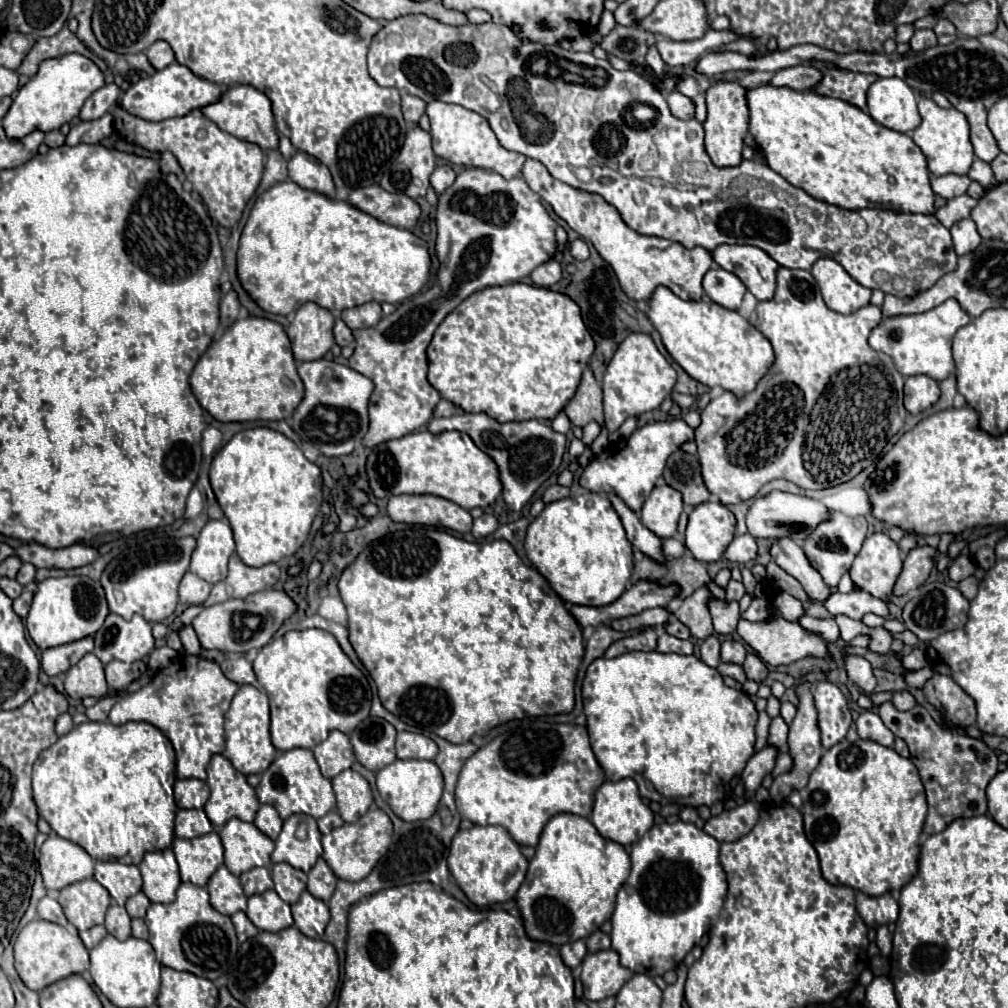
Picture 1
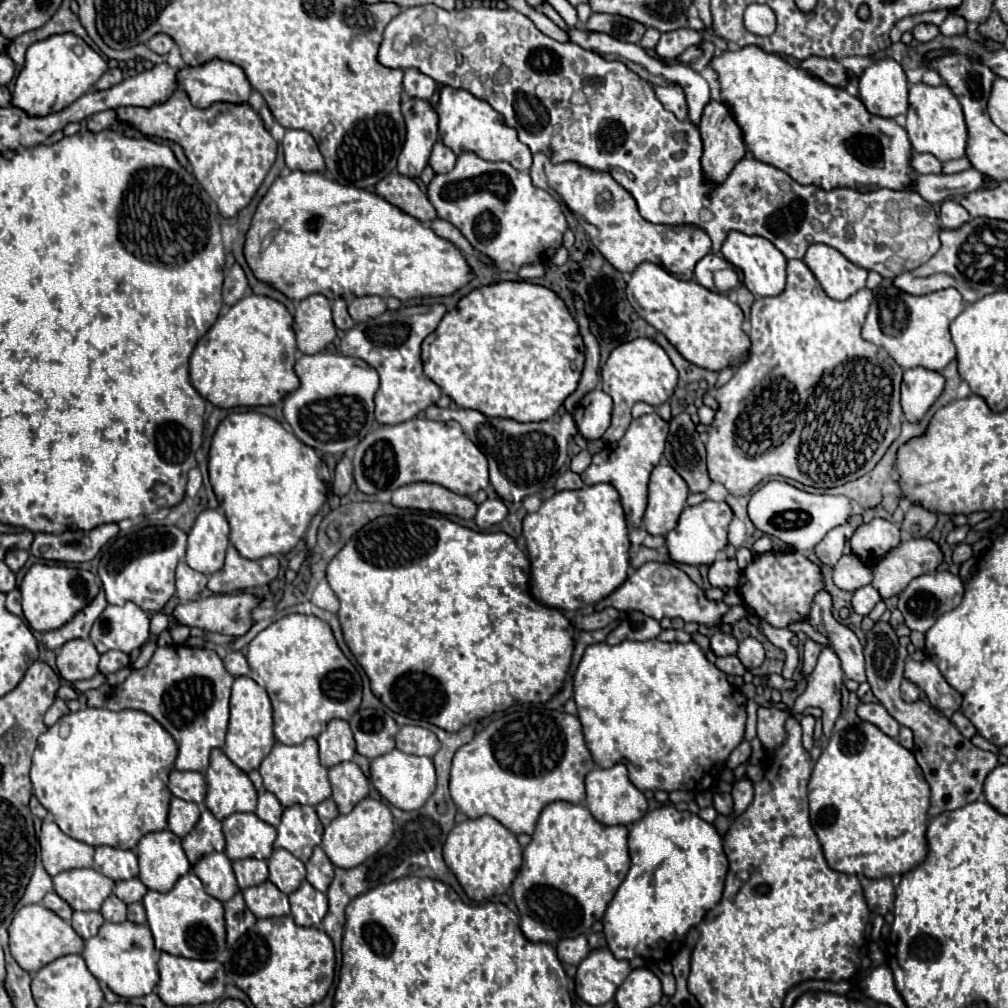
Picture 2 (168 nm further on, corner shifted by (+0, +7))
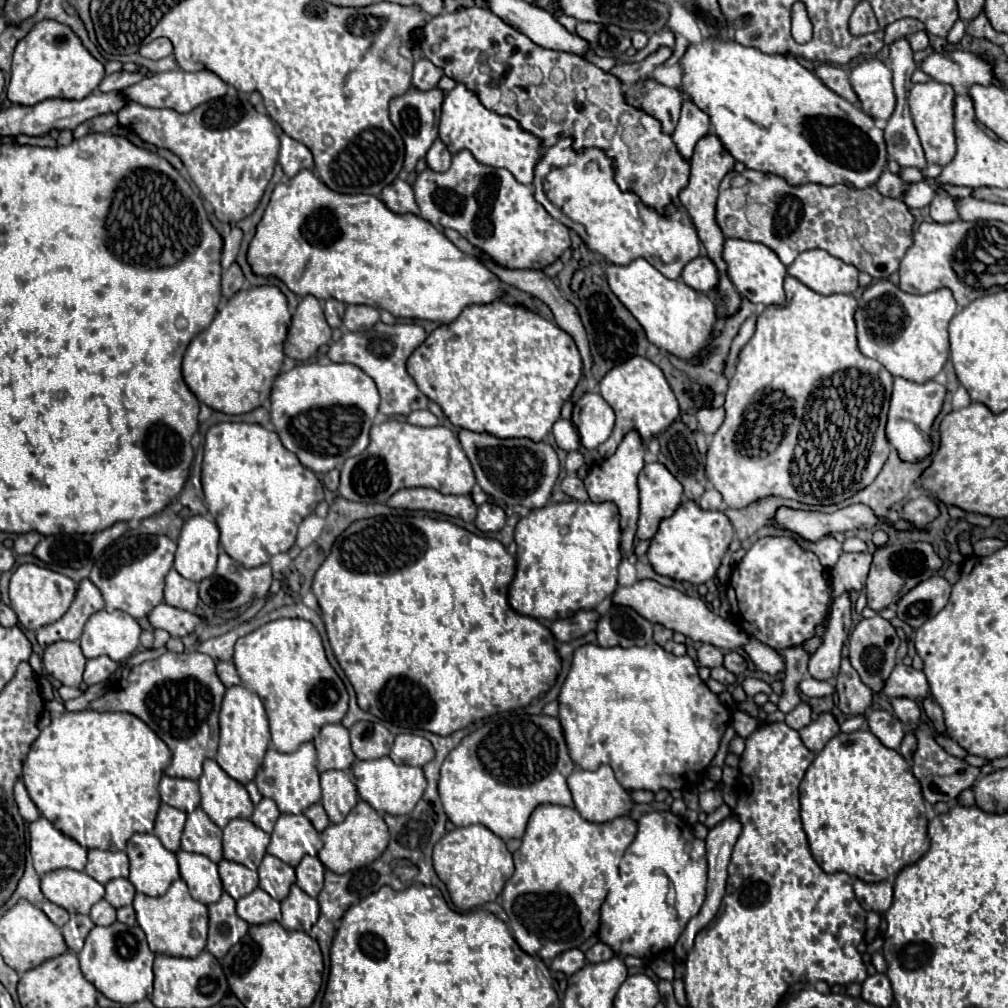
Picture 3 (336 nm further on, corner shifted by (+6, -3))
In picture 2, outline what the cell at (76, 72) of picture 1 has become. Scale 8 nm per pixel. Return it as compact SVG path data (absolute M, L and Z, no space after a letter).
M56 34L42 42L34 42L26 52L26 64L16 78L12 92L12 106L24 110L28 116L46 116L64 110L86 94L94 82L108 70L104 58L94 52L82 38L74 34Z

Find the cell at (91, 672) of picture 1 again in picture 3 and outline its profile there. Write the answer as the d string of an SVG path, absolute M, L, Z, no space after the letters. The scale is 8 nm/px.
M68 640L50 644L42 656L44 670L64 686L78 686L82 682L84 664L86 658L80 650L80 644Z

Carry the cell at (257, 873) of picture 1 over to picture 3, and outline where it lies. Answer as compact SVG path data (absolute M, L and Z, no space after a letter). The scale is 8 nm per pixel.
M220 860L218 872L220 872L220 880L224 884L224 890L234 900L250 894L258 886L258 874L254 870L248 870L246 866L242 866L238 862Z

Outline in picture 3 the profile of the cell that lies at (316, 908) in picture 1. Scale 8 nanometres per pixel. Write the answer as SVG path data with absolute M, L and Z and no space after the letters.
M296 884L290 888L290 894L282 900L282 920L280 924L286 930L304 930L310 932L310 928L318 920L318 902L316 898L308 896L304 890L300 890Z

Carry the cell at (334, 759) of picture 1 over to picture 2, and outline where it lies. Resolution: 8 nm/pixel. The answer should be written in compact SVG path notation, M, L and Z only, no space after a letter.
M330 720L328 728L318 736L318 744L320 744L320 762L326 768L352 760L356 752L354 736L346 720Z

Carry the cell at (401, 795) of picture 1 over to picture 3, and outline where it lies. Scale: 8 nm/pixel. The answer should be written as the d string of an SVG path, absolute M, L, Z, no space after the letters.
M388 756L376 760L356 760L352 766L352 774L356 780L356 790L362 800L366 800L374 810L386 814L408 814L420 800L426 788L426 780L422 768L416 766L398 766Z

